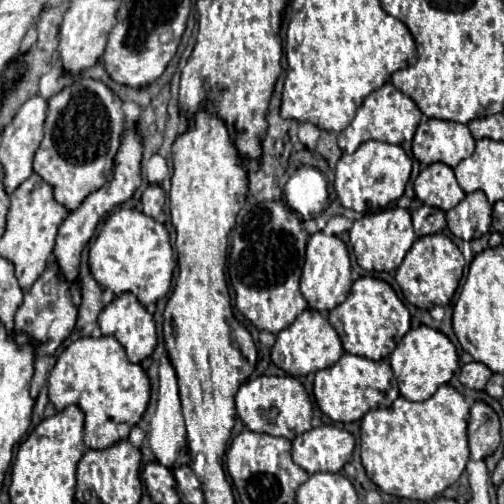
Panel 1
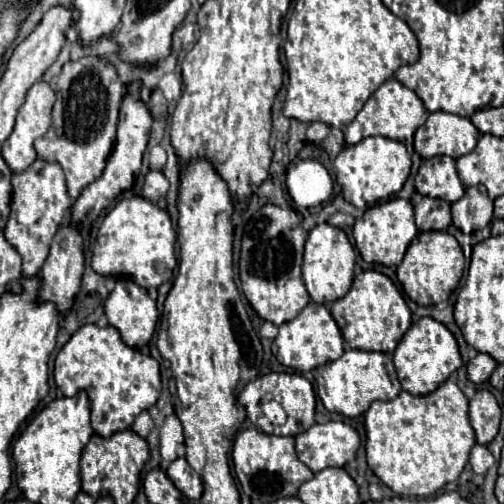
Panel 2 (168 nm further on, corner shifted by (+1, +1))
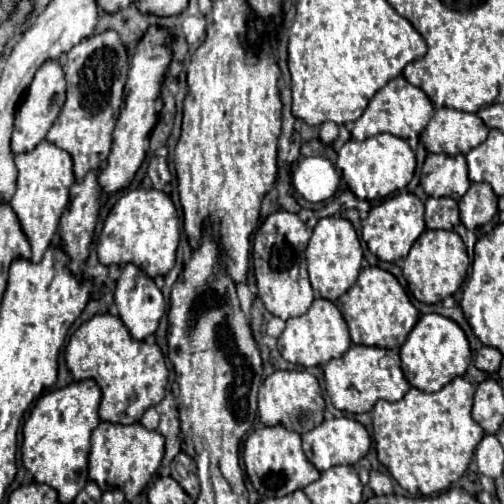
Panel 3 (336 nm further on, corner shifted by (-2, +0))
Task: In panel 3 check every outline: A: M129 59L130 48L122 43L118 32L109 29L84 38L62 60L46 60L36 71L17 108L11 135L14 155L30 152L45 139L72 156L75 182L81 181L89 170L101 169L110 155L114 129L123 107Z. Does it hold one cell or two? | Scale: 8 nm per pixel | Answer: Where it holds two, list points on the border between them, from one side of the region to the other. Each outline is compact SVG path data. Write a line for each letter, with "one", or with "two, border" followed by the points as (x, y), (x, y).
A: two, border (62, 60), (62, 70), (66, 82), (65, 99), (49, 127), (45, 139)

